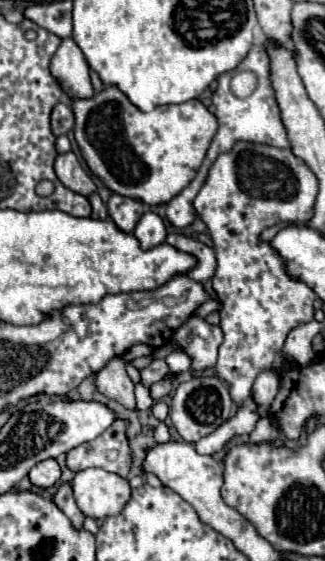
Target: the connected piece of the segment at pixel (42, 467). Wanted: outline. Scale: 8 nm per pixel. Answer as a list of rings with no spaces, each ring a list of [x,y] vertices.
[[[50,458],[50,460],[44,460],[44,462],[38,462],[32,470],[30,470],[30,482],[34,486],[40,486],[40,488],[48,488],[52,484],[56,484],[60,480],[60,464]]]

